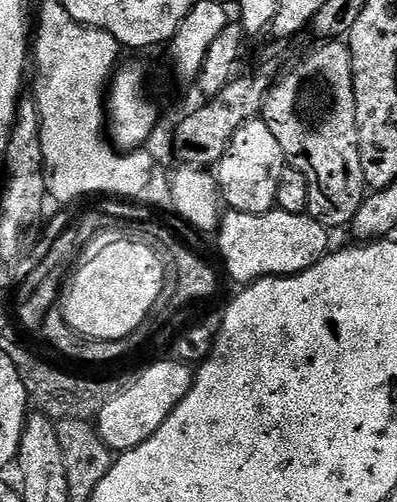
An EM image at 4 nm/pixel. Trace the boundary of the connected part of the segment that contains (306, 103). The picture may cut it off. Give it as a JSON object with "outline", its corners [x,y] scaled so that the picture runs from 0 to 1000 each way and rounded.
{"outline":[[[839,76],[826,84],[798,84],[788,98],[741,131],[738,137],[710,141],[698,153],[688,175],[678,181],[678,193],[668,199],[662,217],[662,237],[673,243],[673,251],[683,251],[683,267],[693,267],[703,291],[713,291],[713,307],[718,309],[725,333],[753,339],[753,347],[763,347],[763,355],[773,355],[773,378],[778,380],[778,418],[776,428],[788,430],[814,448],[816,454],[846,458],[866,450],[887,448],[894,426],[904,418],[904,410],[917,402],[924,388],[924,369],[914,355],[914,331],[909,329],[909,293],[904,291],[904,259],[894,243],[894,171],[889,169],[889,141],[884,139],[884,108],[879,106],[877,86],[861,84],[856,78]]]}

